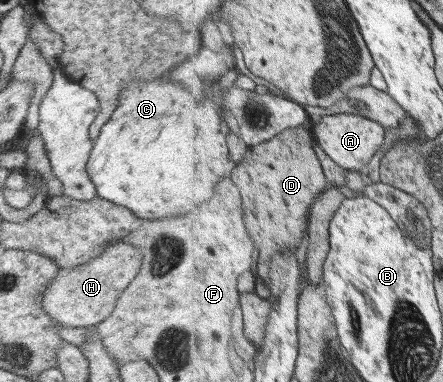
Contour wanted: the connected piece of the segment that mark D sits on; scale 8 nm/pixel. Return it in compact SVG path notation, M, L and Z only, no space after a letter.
M302 126L291 128L273 140L249 148L237 170L231 174L243 198L249 232L260 251L259 276L267 286L272 284L271 262L275 255L286 250L299 252L303 248L305 234L310 230L311 206L328 190L329 180L313 142L315 136L311 130Z

